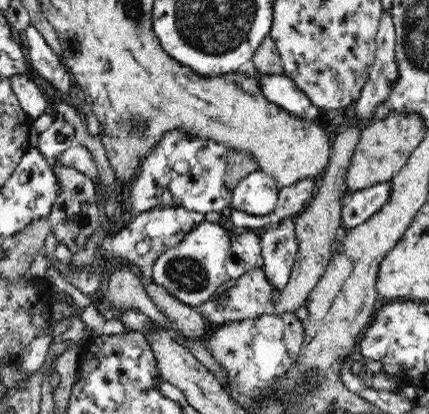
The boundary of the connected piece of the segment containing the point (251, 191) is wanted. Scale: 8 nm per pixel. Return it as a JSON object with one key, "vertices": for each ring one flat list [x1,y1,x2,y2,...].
{"vertices":[[259,169,248,173,232,189,232,209,239,209,250,215,268,215,275,210,278,191,275,180]]}

